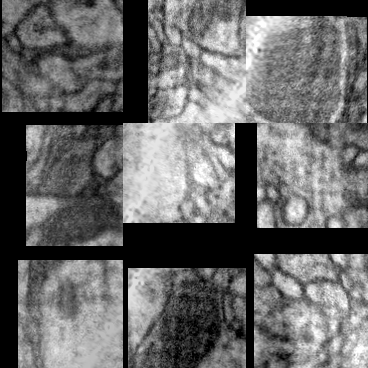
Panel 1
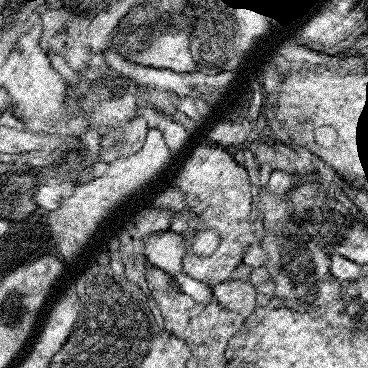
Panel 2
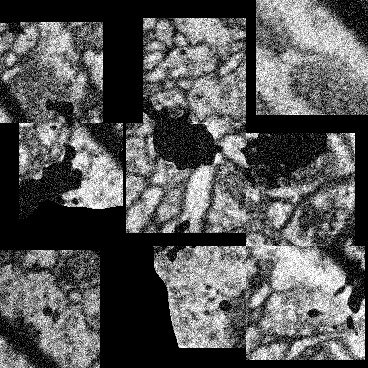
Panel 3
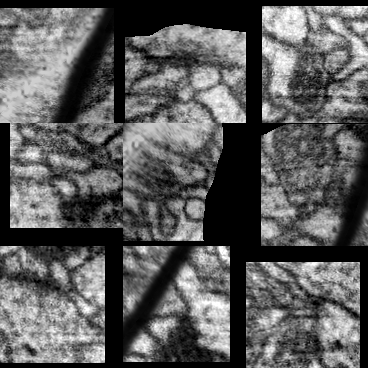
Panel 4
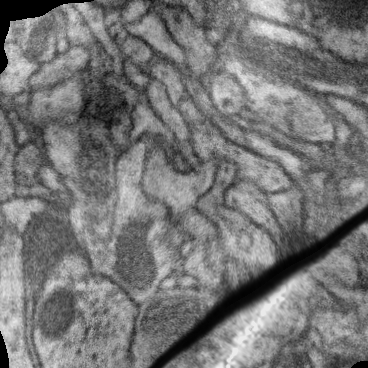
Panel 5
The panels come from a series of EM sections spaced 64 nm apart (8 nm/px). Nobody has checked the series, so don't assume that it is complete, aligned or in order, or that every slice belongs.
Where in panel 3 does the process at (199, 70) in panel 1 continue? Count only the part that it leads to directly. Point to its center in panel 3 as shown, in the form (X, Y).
(169, 209)

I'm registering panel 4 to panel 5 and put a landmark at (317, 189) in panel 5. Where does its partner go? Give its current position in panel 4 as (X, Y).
(208, 303)

